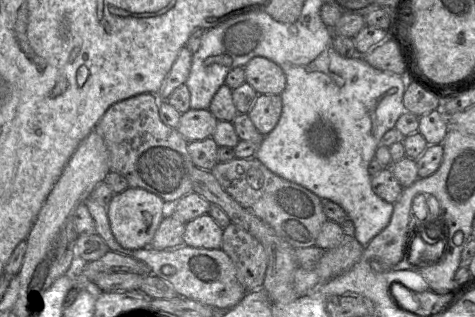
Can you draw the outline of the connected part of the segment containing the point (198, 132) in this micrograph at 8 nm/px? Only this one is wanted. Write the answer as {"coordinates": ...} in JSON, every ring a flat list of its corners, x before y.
{"coordinates":[[192,109,181,114,177,130,188,141,212,137,218,120,208,109]]}

